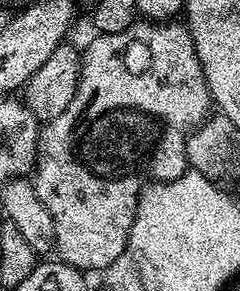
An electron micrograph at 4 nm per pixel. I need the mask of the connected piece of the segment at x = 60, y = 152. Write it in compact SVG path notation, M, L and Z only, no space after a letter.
M143 18L130 24L125 30L121 30L121 34L95 34L92 37L92 40L87 44L87 49L84 47L81 52L83 65L79 75L77 94L73 94L73 102L69 102L65 114L57 114L57 118L46 121L39 129L39 149L35 155L33 169L33 185L37 198L52 216L55 227L54 251L57 253L58 259L87 274L92 274L91 272L97 271L98 268L99 271L105 270L110 264L117 262L117 258L121 258L131 233L133 218L144 187L152 182L178 180L184 172L188 171L187 140L213 112L211 91L207 85L201 62L195 53L195 43L191 37L191 31L187 28L186 23L152 22Z

